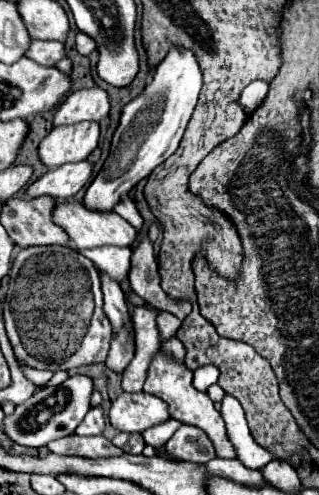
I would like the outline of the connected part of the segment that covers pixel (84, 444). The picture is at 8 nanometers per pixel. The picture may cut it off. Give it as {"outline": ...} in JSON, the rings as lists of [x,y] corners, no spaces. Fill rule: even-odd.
{"outline":[[[62,437],[46,445],[52,453],[56,455],[76,455],[76,457],[110,457],[110,455],[120,455],[122,449],[112,445],[106,437]]]}

